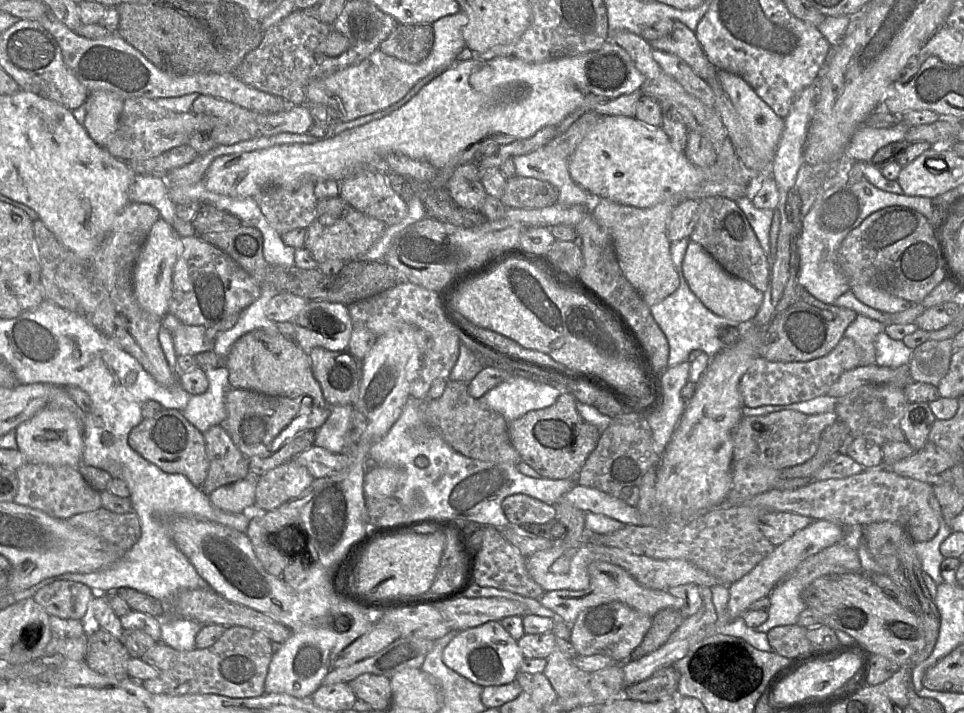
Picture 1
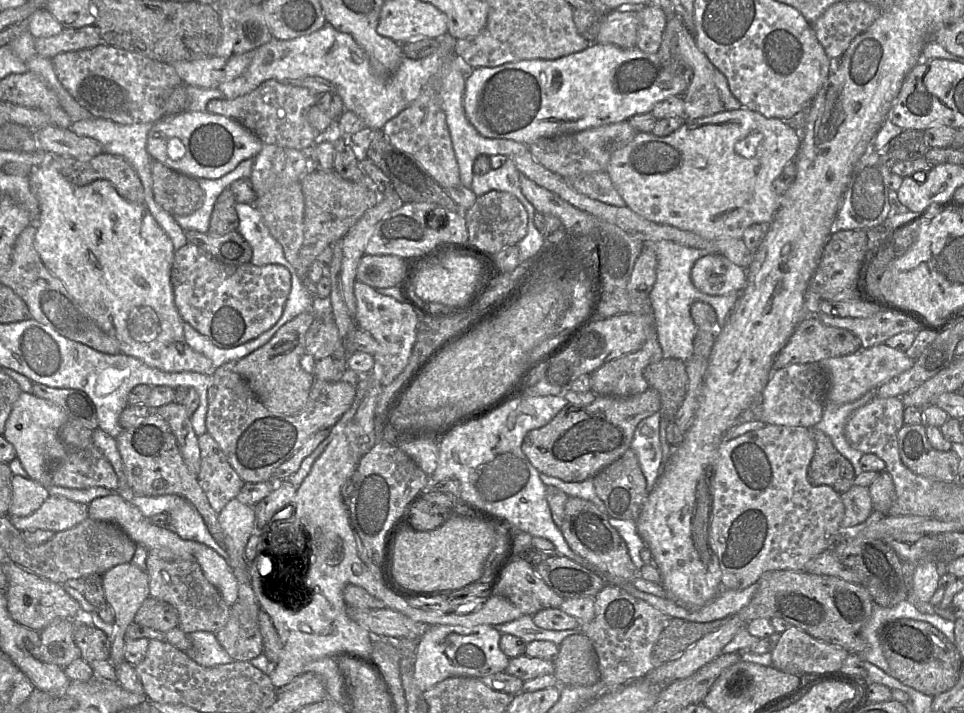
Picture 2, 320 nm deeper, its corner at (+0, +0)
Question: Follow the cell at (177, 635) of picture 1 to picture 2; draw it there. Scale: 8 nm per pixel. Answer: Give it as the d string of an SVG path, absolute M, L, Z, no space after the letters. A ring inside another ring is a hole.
M197 631L188 635L192 645L185 653L198 664L214 667L234 661L217 640L216 633Z

